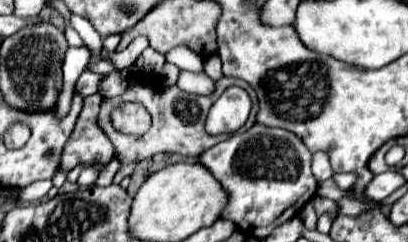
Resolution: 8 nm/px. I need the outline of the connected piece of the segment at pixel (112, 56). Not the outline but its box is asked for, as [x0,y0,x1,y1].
[104,37,148,71]

